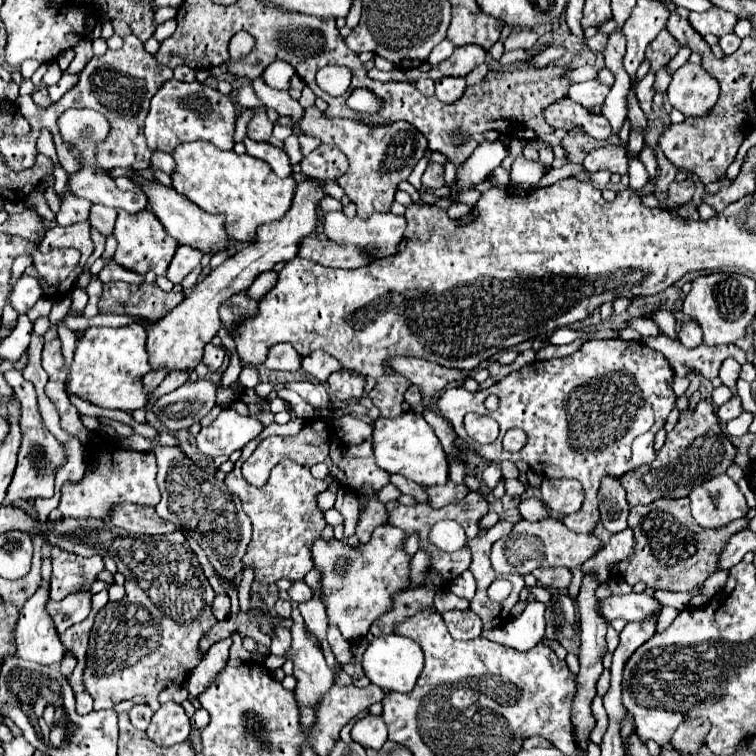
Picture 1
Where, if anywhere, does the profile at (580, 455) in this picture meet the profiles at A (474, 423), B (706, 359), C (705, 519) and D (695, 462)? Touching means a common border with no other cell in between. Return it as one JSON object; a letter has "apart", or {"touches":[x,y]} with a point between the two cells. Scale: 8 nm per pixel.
{"A":{"touches":[484,415]},"B":{"touches":[662,353]},"C":"apart","D":{"touches":[639,465]}}

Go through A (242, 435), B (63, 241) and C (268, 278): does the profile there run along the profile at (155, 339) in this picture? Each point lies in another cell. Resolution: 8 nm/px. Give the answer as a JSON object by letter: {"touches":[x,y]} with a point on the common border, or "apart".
{"A":"apart","B":"apart","C":{"touches":[259,275]}}

